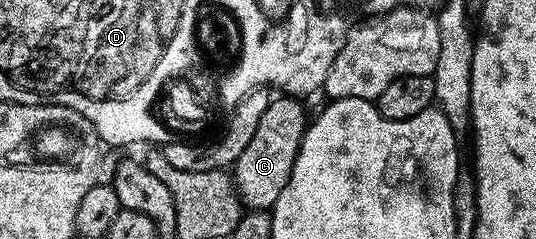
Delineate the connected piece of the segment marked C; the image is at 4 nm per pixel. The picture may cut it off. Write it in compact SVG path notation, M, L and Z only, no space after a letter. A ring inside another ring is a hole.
M298 96L271 97L267 111L260 118L260 128L256 128L256 136L252 136L248 148L244 148L244 152L240 152L240 156L234 161L232 177L243 207L269 211L276 204L276 200L280 200L280 192L284 192L284 184L288 184L288 178L292 176L292 166L296 164L302 138L306 135L308 117L306 118L306 110L302 107L302 102L303 99Z

